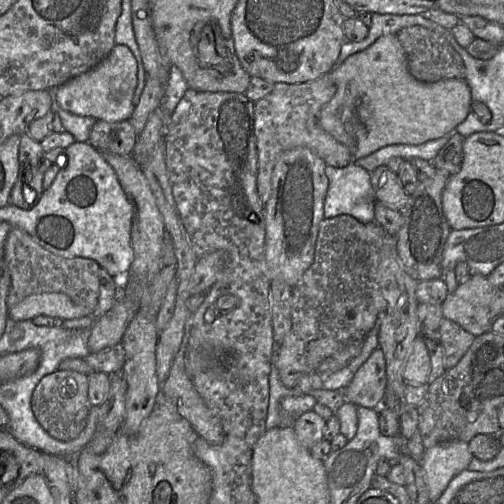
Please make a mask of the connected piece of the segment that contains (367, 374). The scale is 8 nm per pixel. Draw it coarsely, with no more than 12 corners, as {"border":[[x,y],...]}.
{"border":[[377,347],[342,394],[345,402],[383,404],[385,358]]}

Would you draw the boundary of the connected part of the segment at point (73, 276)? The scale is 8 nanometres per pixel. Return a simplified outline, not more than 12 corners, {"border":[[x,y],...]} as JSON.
{"border":[[12,228],[3,261],[8,309],[64,293],[87,316],[98,305],[95,260],[55,255]]}

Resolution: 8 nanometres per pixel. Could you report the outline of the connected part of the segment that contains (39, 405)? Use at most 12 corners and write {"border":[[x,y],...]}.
{"border":[[58,369],[31,406],[51,437],[69,441],[92,406],[88,376]]}

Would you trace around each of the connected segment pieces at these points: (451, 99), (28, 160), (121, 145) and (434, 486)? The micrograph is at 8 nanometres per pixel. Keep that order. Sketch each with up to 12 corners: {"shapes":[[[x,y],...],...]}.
{"shapes":[[[396,34],[331,70],[322,128],[353,161],[462,123],[464,79],[422,82]],[[20,135],[9,205],[29,210],[43,194],[45,151]],[[97,120],[88,142],[98,151],[131,156],[130,120]],[[459,440],[425,449],[421,467],[430,503],[473,457]]]}

